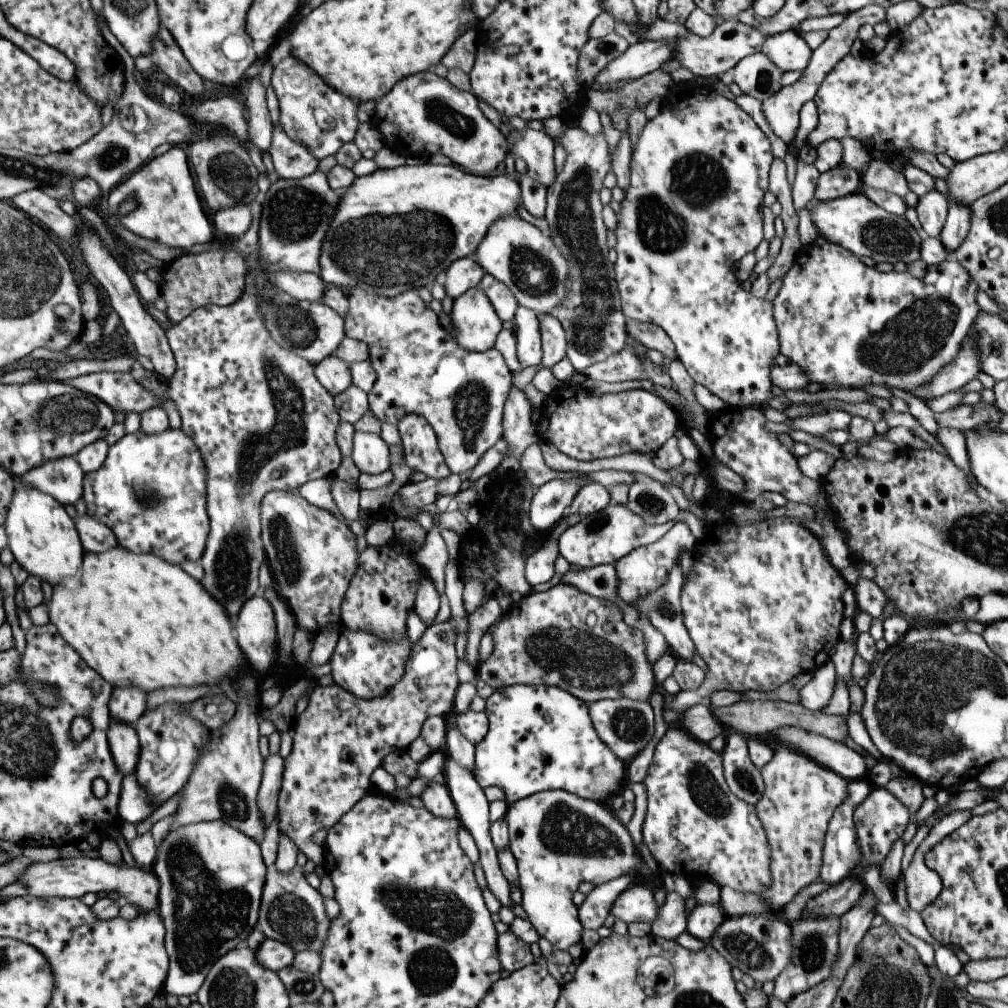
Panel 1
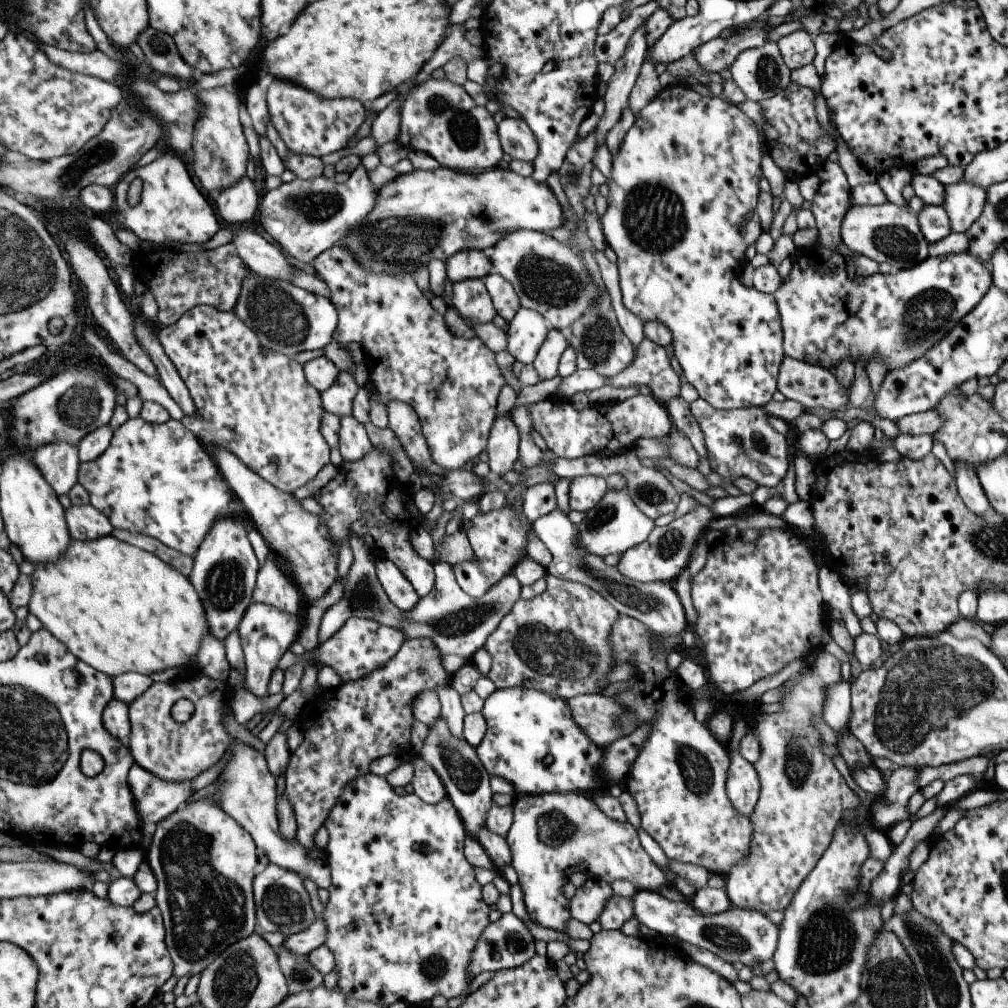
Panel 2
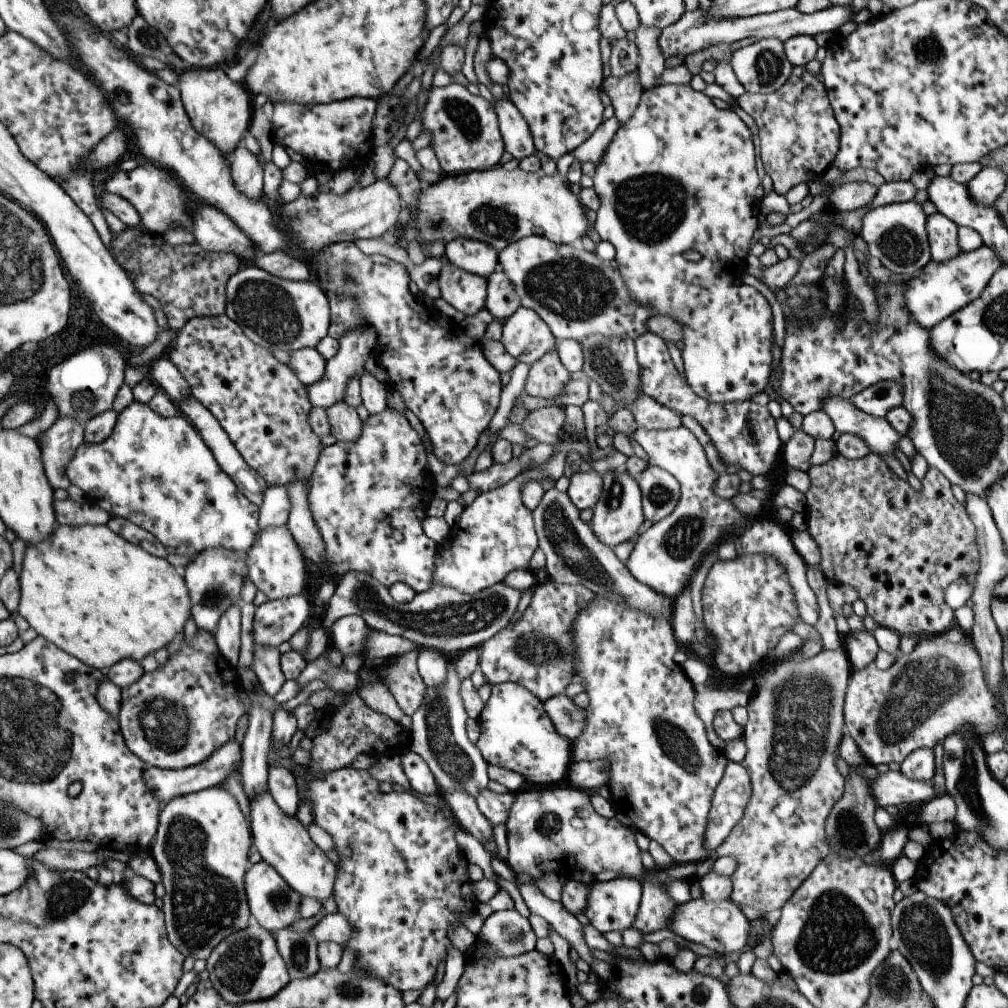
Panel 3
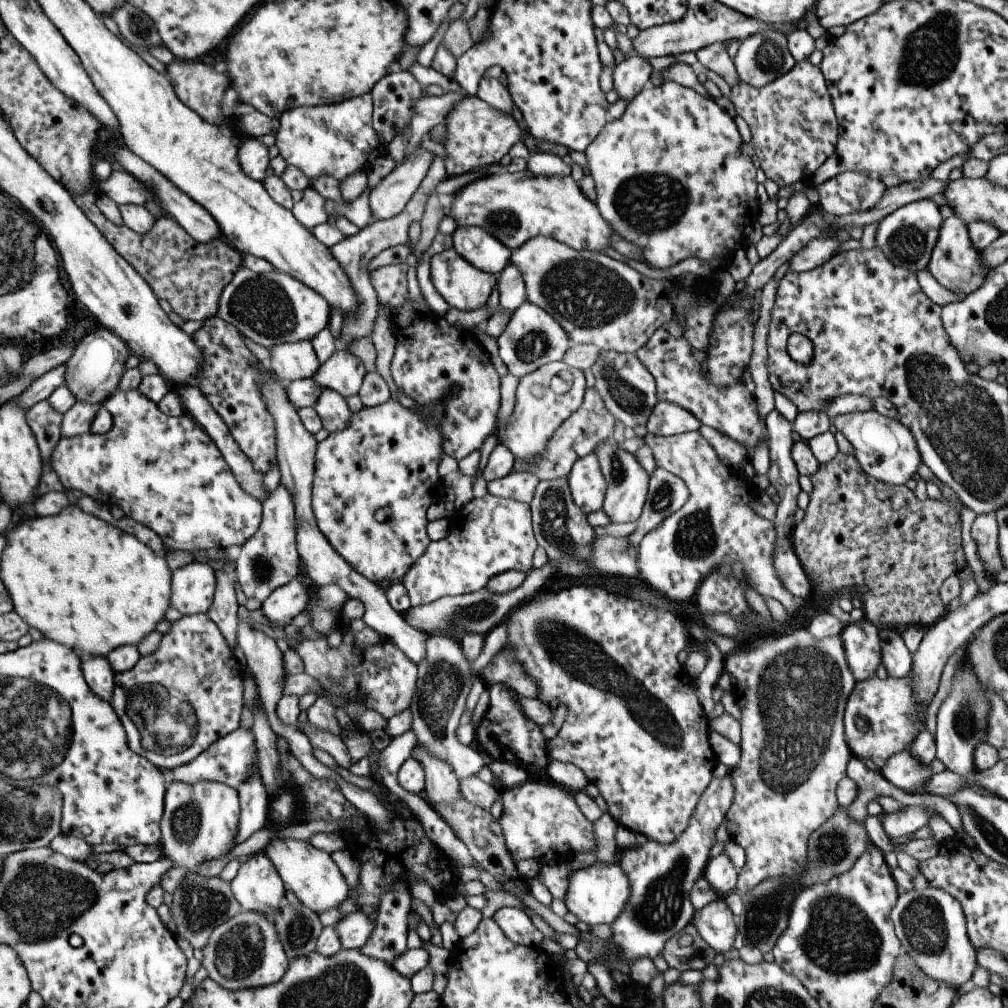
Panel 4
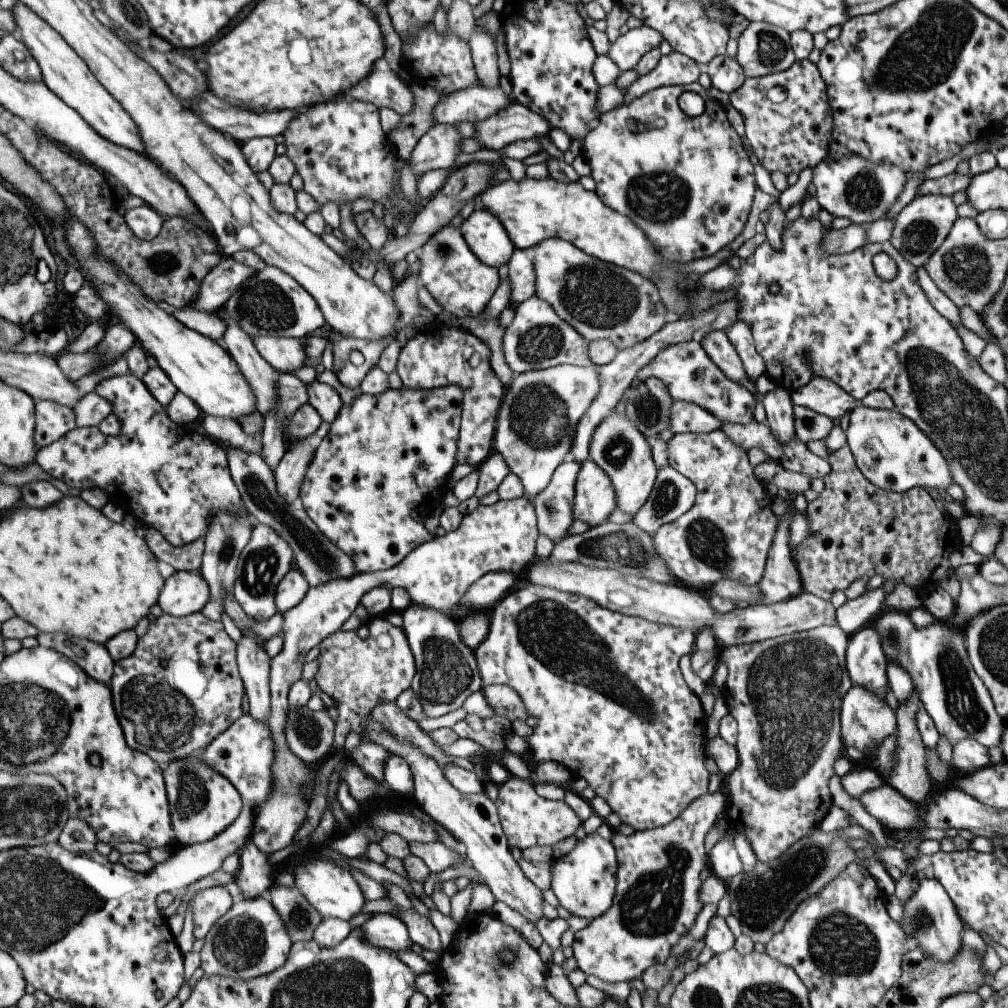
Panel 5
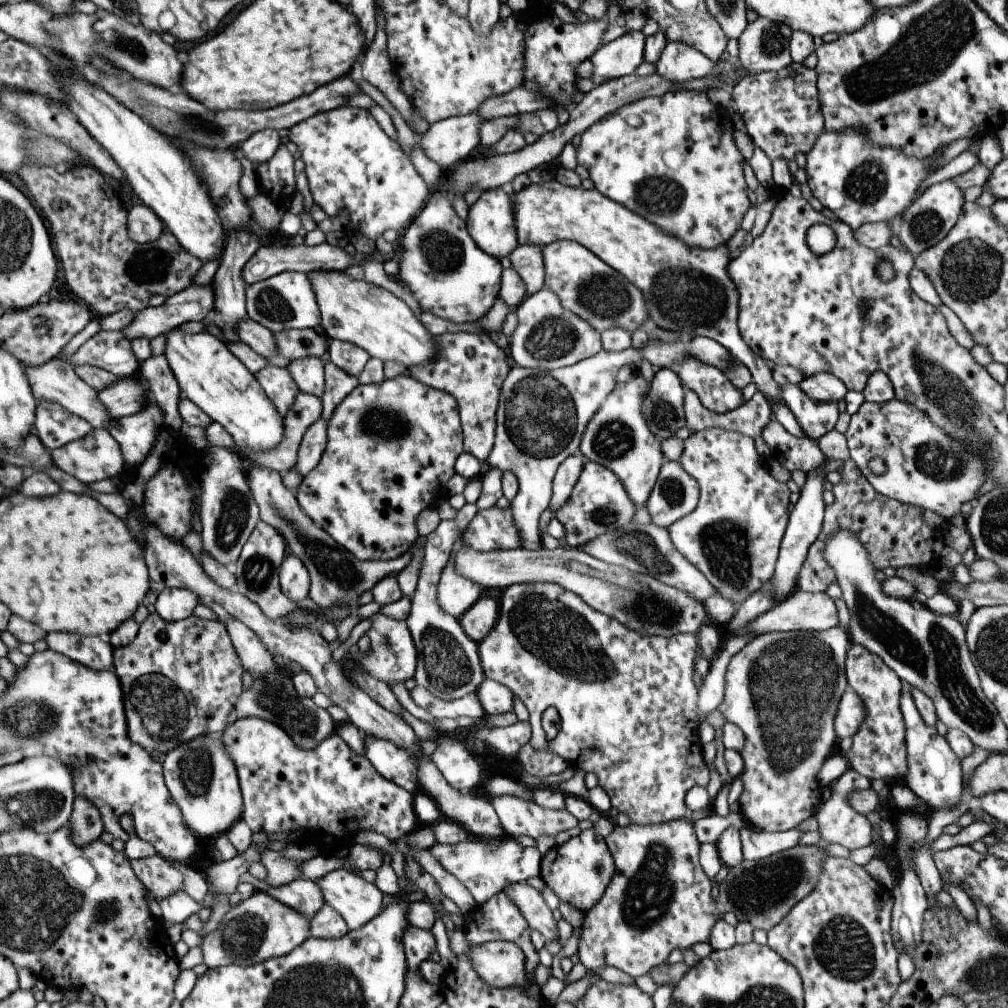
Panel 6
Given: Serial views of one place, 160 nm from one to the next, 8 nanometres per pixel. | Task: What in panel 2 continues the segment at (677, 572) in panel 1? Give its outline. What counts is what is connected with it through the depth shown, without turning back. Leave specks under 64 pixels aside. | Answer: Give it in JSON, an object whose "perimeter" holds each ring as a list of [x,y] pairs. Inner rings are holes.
{"perimeter":[[[557,508],[549,514],[536,518],[531,524],[537,538],[547,547],[552,556],[550,563],[544,568],[547,575],[564,581],[575,581],[592,588],[613,606],[619,616],[625,615],[642,622],[656,635],[681,638],[688,623],[685,621],[683,607],[672,583],[659,581],[637,583],[621,576],[615,567],[607,566],[602,558],[590,555],[578,546],[576,526]]]}

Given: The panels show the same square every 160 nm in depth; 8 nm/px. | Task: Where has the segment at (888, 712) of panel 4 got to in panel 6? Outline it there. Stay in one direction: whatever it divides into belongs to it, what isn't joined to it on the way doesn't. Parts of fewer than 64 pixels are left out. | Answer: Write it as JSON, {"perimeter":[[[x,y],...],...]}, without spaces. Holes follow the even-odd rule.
{"perimeter":[[[848,688],[839,698],[838,708],[833,718],[833,730],[837,741],[841,741],[842,738],[852,738],[863,722],[863,716],[865,716],[865,708],[861,700],[852,689]]]}

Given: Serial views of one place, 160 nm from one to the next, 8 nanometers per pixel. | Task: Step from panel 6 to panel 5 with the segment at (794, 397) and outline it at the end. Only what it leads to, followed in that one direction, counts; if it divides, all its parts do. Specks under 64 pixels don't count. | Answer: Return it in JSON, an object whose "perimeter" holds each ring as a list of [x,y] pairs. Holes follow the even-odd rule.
{"perimeter":[[[798,405],[792,406],[794,436],[803,443],[824,440],[832,430],[831,418]]]}

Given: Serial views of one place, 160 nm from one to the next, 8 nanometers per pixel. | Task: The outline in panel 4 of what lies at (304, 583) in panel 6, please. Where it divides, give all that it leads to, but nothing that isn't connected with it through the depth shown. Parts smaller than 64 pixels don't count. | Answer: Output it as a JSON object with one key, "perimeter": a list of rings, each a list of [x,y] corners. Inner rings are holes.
{"perimeter":[[[293,578],[283,586],[275,588],[273,593],[263,600],[259,609],[271,626],[279,626],[282,630],[285,624],[290,624],[295,616],[304,611],[307,600],[308,594],[304,586]]]}

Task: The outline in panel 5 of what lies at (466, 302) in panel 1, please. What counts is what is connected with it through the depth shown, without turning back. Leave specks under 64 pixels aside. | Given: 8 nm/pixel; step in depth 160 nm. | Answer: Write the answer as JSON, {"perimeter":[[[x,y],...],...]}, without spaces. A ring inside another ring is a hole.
{"perimeter":[[[445,224],[417,252],[417,280],[441,310],[457,317],[477,317],[487,306],[499,284],[497,268],[479,262],[469,250],[459,228]]]}

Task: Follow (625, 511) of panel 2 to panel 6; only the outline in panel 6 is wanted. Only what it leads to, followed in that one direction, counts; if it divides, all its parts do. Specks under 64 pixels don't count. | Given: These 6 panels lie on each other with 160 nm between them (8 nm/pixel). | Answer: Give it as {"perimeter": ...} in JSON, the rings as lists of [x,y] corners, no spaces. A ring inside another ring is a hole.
{"perimeter":[[[637,374],[629,382],[615,384],[613,390],[587,422],[580,439],[579,451],[587,461],[595,462],[619,478],[629,500],[637,508],[644,505],[658,478],[660,467],[665,462],[661,442],[651,434],[643,419],[643,398],[649,383]]]}

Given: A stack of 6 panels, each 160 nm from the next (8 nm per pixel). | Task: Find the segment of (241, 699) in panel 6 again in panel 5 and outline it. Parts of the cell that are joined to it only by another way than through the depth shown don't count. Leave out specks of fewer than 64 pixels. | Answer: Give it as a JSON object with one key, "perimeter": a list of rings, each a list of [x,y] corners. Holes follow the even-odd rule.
{"perimeter":[[[304,707],[300,709],[287,708],[285,716],[287,716],[285,730],[283,730],[285,744],[299,760],[306,764],[318,763],[331,754],[335,722],[329,717],[325,709],[312,712]]]}

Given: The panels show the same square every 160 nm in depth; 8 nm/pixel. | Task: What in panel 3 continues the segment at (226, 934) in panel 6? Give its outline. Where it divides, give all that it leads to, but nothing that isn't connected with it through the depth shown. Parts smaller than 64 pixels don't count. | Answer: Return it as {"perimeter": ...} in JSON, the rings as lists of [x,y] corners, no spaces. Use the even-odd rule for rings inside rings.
{"perimeter":[[[249,916],[248,925],[237,932],[230,932],[219,944],[211,951],[206,958],[206,967],[209,982],[217,991],[217,994],[230,1005],[250,1003],[251,1001],[262,1001],[277,994],[289,981],[285,963],[281,955],[277,952],[275,939],[271,933],[257,924],[253,917]]]}

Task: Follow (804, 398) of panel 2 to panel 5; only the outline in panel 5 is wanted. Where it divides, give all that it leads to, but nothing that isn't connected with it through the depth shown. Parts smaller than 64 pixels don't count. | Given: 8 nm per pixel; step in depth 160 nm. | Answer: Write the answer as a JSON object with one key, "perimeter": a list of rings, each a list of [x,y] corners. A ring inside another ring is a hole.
{"perimeter":[[[859,404],[850,411],[845,437],[859,473],[885,492],[905,493],[923,486],[947,492],[949,485],[955,484],[941,450],[937,450],[937,446],[933,446],[933,442],[896,409],[873,409]]]}

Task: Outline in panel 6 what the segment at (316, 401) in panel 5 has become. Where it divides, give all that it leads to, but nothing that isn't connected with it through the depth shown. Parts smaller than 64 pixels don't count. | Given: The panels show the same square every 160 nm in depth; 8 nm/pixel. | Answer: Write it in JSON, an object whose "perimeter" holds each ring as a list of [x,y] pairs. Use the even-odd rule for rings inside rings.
{"perimeter":[[[312,357],[291,359],[285,370],[293,378],[298,391],[321,397],[324,386],[324,359]]]}

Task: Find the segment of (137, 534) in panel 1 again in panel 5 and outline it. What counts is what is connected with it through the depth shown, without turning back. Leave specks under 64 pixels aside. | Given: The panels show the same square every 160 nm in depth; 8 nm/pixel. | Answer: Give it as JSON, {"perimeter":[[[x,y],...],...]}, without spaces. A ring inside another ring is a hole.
{"perimeter":[[[127,371],[99,380],[93,392],[114,405],[111,413],[121,422],[119,434],[107,437],[96,426],[73,428],[59,441],[35,451],[35,462],[45,474],[79,491],[101,490],[109,501],[123,508],[142,526],[155,528],[173,547],[181,547],[203,538],[211,518],[217,512],[243,512],[241,498],[229,475],[223,447],[209,437],[201,436],[199,432],[190,432],[184,426],[171,422],[164,408],[153,399],[139,378]]]}

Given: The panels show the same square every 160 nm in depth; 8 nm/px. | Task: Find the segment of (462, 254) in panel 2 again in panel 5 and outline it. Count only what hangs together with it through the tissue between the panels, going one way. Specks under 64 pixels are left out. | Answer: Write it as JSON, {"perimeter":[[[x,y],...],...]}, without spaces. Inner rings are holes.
{"perimeter":[[[485,208],[473,210],[463,219],[459,231],[479,262],[498,269],[510,261],[514,250],[513,242],[509,240],[497,216],[489,214]]]}

